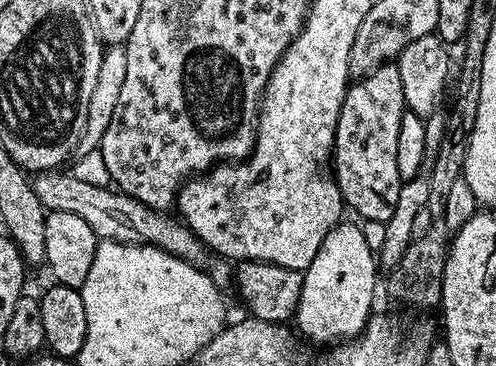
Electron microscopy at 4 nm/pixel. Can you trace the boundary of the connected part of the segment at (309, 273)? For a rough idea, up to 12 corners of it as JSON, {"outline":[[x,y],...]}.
{"outline":[[342,222],[304,269],[295,317],[324,346],[360,336],[379,260]]}

